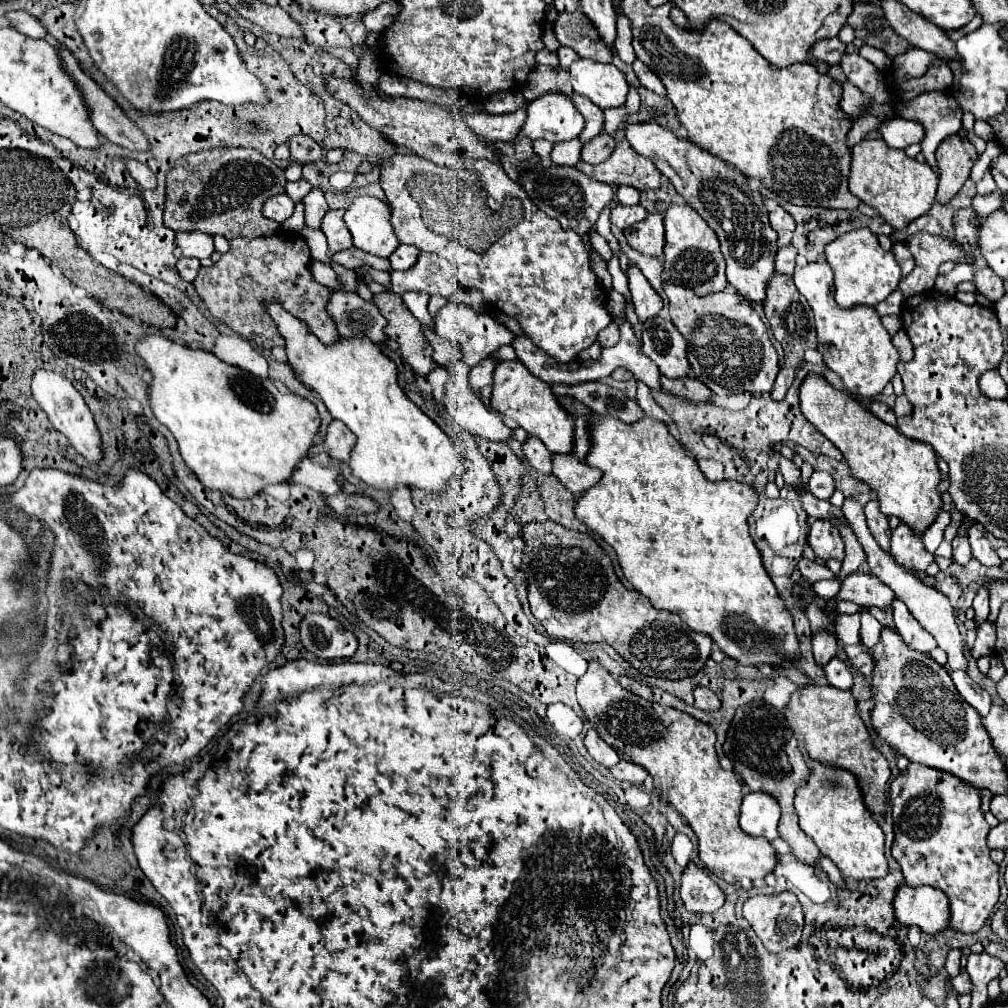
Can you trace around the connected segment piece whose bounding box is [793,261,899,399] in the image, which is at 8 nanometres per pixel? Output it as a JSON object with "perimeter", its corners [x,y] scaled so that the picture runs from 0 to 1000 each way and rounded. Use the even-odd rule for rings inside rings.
{"perimeter":[[[818,259],[789,265],[787,279],[791,289],[803,299],[807,307],[811,322],[811,346],[816,352],[818,362],[832,372],[838,386],[846,394],[864,396],[872,392],[890,368],[888,362],[892,358],[892,350],[886,344],[882,330],[874,322],[868,305],[832,305],[826,297],[826,271]]]}

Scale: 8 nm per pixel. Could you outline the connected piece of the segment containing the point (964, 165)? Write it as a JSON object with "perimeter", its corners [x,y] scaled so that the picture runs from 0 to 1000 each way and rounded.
{"perimeter":[[[951,132],[941,134],[930,146],[930,164],[932,164],[932,188],[930,199],[941,199],[959,180],[963,166],[969,160],[969,150],[961,138],[955,138]]]}

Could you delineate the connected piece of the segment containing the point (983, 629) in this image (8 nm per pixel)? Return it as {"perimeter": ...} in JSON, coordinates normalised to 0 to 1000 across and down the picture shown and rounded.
{"perimeter":[[[977,616],[971,620],[971,626],[969,626],[969,634],[967,634],[967,640],[963,644],[963,650],[967,654],[975,652],[975,650],[983,650],[987,642],[987,620]]]}

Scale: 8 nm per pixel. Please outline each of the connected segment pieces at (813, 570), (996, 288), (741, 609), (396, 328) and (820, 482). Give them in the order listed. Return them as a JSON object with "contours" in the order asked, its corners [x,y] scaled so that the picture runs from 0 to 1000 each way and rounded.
{"contours":[[[[795,553],[791,559],[791,564],[797,566],[795,570],[803,574],[805,578],[814,576],[814,574],[828,574],[828,570],[822,564],[812,557],[805,557],[801,553]]],[[[973,263],[967,267],[967,275],[965,275],[965,281],[969,285],[969,291],[977,293],[981,299],[991,299],[995,293],[997,293],[997,281],[993,275],[989,275],[985,271],[983,265],[979,263]]],[[[586,409],[583,414],[586,445],[580,459],[596,465],[598,473],[592,481],[578,487],[570,497],[568,509],[610,545],[620,574],[644,592],[648,602],[672,608],[688,626],[701,628],[721,652],[735,660],[775,660],[777,656],[787,656],[793,650],[787,614],[757,564],[755,551],[741,523],[741,513],[751,501],[751,489],[733,477],[703,477],[658,418],[636,414],[622,422],[604,412]]],[[[382,289],[372,293],[370,299],[376,305],[376,311],[384,316],[382,332],[396,340],[398,354],[408,362],[412,374],[424,374],[432,364],[432,358],[428,354],[430,346],[418,330],[418,320],[408,313],[398,295],[392,291]]],[[[809,467],[803,475],[803,481],[801,485],[811,493],[811,495],[822,495],[828,487],[828,477],[822,469],[816,469],[816,467]]]]}

